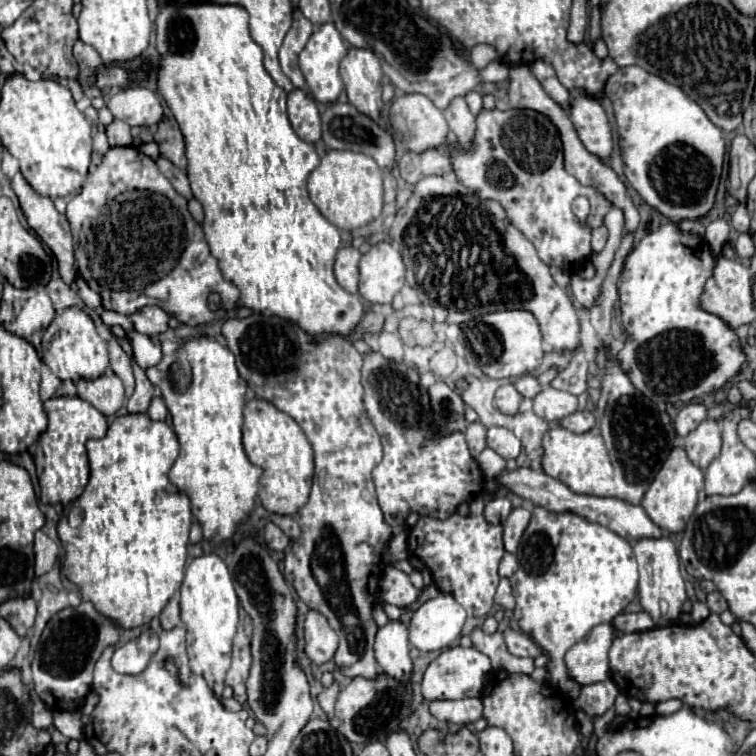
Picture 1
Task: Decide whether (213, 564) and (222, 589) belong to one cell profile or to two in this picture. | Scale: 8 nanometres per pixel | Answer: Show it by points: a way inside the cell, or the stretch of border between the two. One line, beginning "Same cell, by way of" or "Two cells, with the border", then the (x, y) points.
Same cell, by way of (209, 577)

